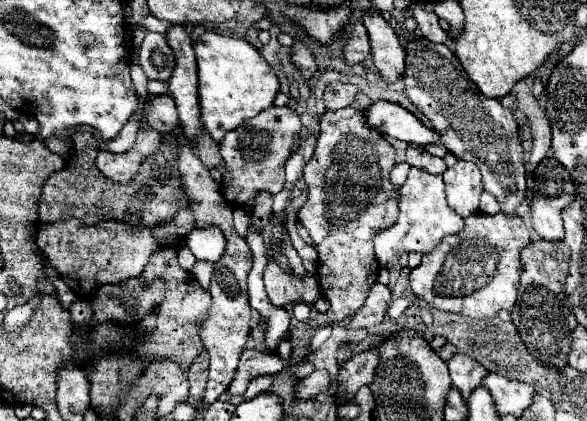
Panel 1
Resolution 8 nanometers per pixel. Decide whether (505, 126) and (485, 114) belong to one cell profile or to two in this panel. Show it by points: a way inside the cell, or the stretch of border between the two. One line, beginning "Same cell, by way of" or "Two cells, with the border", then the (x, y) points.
Same cell, by way of (508, 130), (503, 132)

